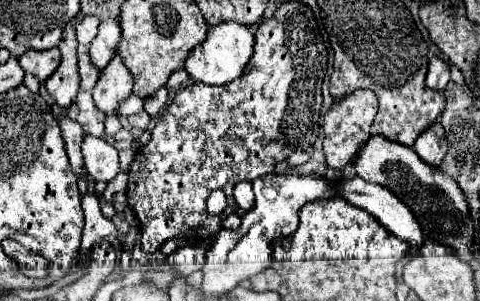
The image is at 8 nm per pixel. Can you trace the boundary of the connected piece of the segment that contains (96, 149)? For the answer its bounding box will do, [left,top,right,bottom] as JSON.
[81,135,119,183]

